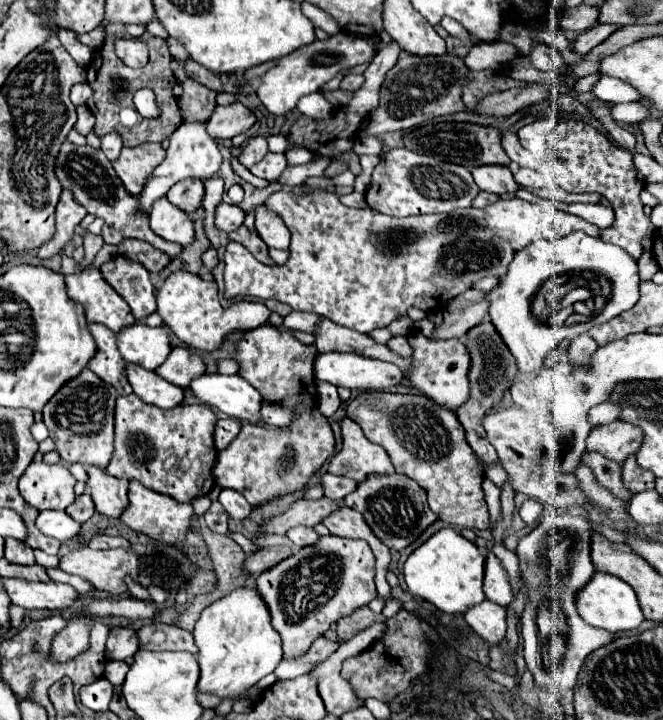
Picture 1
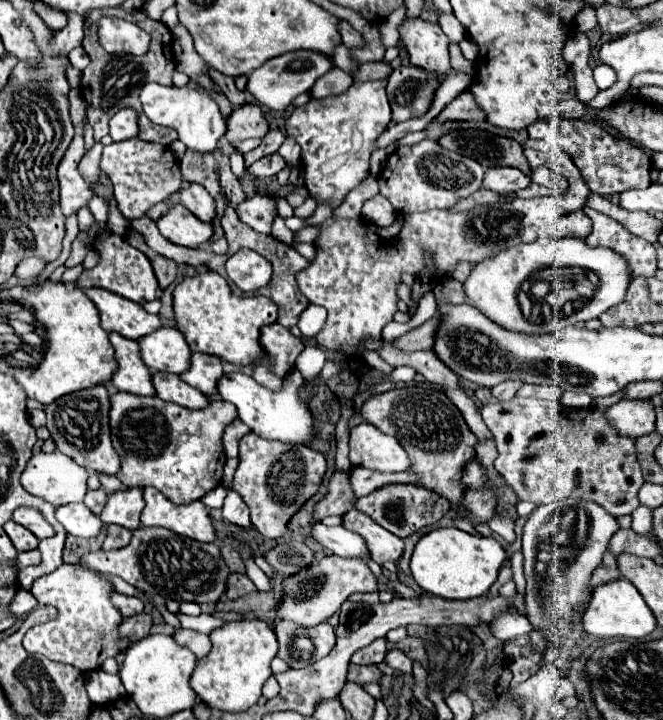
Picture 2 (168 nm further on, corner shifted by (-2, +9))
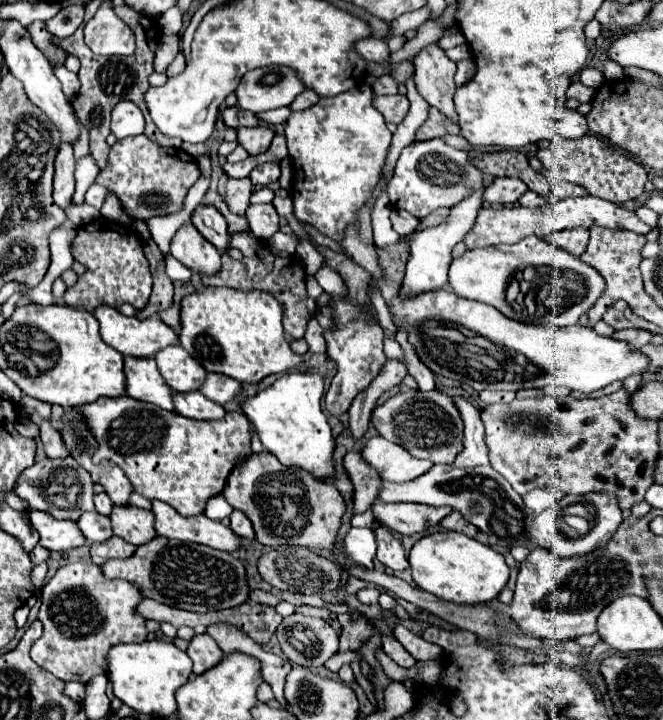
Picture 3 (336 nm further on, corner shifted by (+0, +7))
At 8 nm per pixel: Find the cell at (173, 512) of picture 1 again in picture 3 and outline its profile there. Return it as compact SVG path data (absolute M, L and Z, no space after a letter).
M152 501L152 513L156 517L156 531L162 537L200 543L226 553L240 549L240 539L232 533L232 529L220 521L208 519L206 515L182 517L176 509L160 501Z

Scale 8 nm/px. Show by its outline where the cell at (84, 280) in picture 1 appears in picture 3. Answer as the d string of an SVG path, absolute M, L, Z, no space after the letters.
M98 307L96 311L94 311L94 315L96 315L96 319L100 321L100 335L102 335L102 339L110 345L110 347L114 347L114 349L118 349L122 355L126 355L126 357L138 357L138 359L144 359L144 357L154 357L158 351L162 351L164 347L170 347L170 345L180 345L180 341L178 341L178 335L158 317L158 315L152 315L152 317L148 317L148 319L144 319L144 321L140 321L140 319L128 319L126 315L122 315L122 313L118 313L116 309L112 309L112 307Z

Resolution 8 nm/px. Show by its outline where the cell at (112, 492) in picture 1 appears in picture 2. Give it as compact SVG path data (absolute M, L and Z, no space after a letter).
M136 487L118 489L108 495L108 501L100 513L104 523L114 523L126 529L136 529L140 525L140 511L142 511L142 491Z

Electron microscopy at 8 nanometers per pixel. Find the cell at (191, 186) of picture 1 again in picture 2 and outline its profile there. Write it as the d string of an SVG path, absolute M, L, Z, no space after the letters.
M186 183L180 191L180 203L190 209L198 219L210 223L216 215L216 205L210 193L200 183Z

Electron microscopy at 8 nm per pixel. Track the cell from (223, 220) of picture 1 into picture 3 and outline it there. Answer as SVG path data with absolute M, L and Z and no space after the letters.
M272 203L268 205L250 205L246 209L246 219L254 237L268 241L278 231L278 213Z

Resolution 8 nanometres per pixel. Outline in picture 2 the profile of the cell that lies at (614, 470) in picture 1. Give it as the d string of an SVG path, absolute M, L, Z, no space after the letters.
M514 397L510 401L496 401L482 407L482 419L492 431L498 447L498 459L494 461L496 471L508 481L516 491L520 501L532 501L536 505L556 503L562 499L584 499L602 505L614 517L630 515L638 503L638 489L642 487L642 471L634 453L632 437L618 437L610 425L606 425L604 409L584 407L568 409L554 401L542 399L522 399Z

